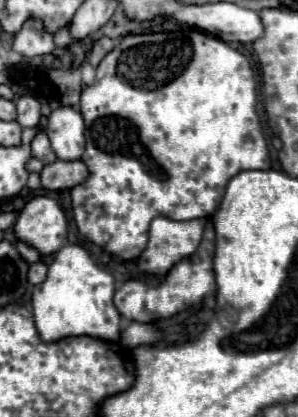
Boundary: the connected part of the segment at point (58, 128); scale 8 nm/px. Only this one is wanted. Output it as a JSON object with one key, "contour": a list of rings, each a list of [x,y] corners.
{"contour":[[[57,108],[47,122],[45,134],[59,160],[79,160],[83,154],[83,118],[75,108]]]}

